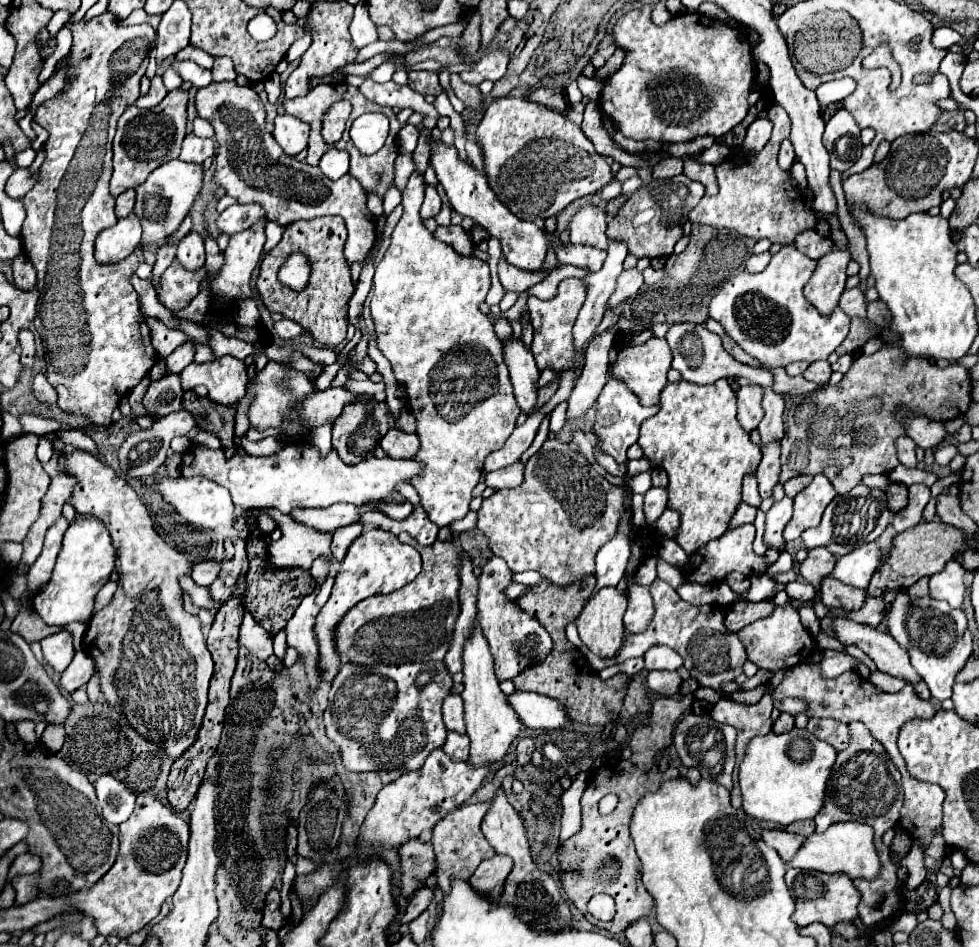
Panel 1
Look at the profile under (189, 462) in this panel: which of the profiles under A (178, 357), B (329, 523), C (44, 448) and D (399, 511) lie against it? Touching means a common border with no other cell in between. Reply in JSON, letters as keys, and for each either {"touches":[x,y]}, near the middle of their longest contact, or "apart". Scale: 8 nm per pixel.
{"A":"apart","B":{"touches":[323,507]},"C":"apart","D":{"touches":[382,501]}}

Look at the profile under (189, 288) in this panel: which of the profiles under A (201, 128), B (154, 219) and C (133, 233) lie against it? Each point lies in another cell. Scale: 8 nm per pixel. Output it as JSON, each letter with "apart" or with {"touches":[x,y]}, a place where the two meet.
{"A":"apart","B":"apart","C":"apart"}

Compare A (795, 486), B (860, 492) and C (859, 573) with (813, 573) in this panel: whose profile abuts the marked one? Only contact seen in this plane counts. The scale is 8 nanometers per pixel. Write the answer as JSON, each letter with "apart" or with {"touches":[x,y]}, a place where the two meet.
{"A":"apart","B":{"touches":[830,551]},"C":{"touches":[834,567]}}

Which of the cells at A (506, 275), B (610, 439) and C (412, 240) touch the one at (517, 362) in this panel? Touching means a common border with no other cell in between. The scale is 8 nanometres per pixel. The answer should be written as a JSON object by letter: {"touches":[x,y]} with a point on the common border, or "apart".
{"A":"apart","B":"apart","C":{"touches":[505,362]}}

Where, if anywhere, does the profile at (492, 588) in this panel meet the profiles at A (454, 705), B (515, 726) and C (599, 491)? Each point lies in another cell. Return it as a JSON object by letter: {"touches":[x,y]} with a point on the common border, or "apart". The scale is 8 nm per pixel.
{"A":"apart","B":{"touches":[489,651]},"C":{"touches":[505,562]}}

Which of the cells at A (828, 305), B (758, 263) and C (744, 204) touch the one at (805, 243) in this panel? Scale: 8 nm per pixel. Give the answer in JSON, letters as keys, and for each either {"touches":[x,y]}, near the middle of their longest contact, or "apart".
{"A":{"touches":[826,253]},"B":"apart","C":{"touches":[803,231]}}

